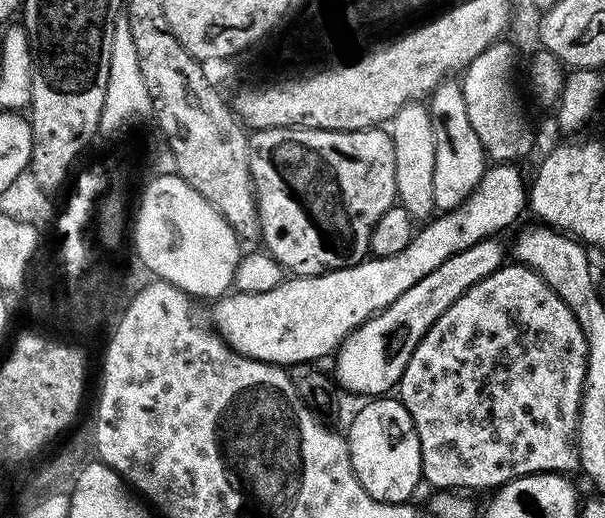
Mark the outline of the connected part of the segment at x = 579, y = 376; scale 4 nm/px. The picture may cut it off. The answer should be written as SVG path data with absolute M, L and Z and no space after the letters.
M506 263L487 275L479 283L475 283L423 335L423 339L415 347L407 367L399 382L399 399L407 407L413 420L415 431L421 444L421 476L437 491L473 491L469 489L489 489L496 491L502 485L513 481L516 477L526 477L532 473L576 474L579 469L577 459L577 412L581 406L581 392L585 386L587 371L587 339L583 335L583 327L579 327L579 319L555 295L555 291L533 269L520 263Z

